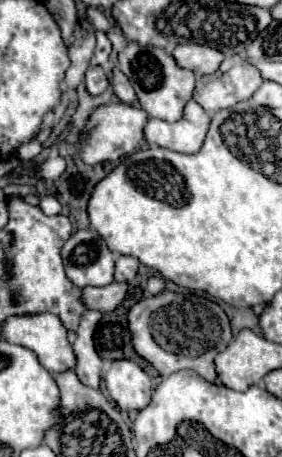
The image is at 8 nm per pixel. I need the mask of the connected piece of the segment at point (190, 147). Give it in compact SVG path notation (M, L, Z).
M190 101L184 109L184 119L168 123L162 119L150 119L144 135L150 145L160 145L178 153L198 153L210 125L210 115L196 103Z

